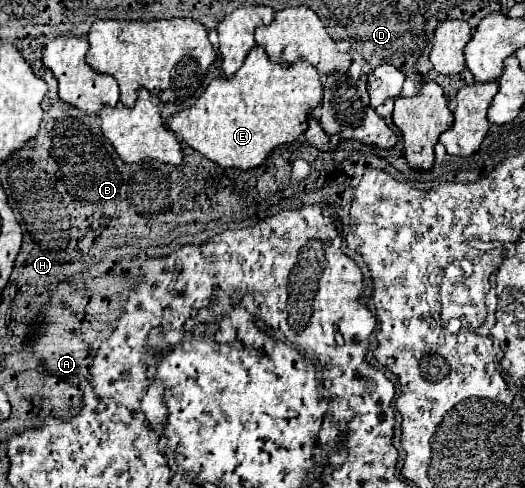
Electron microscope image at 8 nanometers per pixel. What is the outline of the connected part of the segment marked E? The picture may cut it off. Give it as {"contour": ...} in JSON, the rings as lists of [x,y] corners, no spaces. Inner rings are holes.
{"contour":[[[256,45],[234,77],[214,77],[194,105],[170,115],[166,125],[220,167],[250,169],[260,165],[278,145],[296,141],[306,131],[306,119],[320,99],[322,81],[310,63],[296,59],[284,67],[284,63],[270,61],[268,53]]]}

